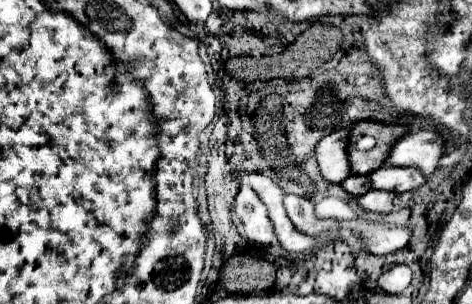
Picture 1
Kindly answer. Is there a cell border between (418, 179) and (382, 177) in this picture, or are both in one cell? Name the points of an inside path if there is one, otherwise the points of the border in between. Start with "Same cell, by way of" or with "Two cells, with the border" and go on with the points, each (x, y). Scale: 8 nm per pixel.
Same cell, by way of (410, 183)

